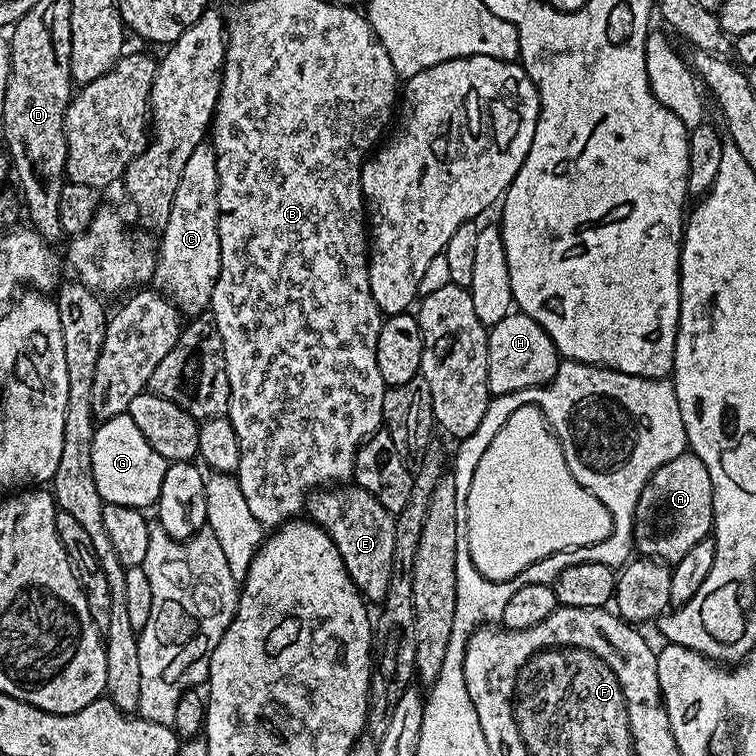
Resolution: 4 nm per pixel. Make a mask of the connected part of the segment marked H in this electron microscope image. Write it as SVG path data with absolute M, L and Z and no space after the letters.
M513 310L506 318L502 318L502 322L491 325L488 333L486 382L493 397L547 386L555 378L561 363L562 357L557 352L550 334L546 334L546 330L542 330L542 326L524 312Z

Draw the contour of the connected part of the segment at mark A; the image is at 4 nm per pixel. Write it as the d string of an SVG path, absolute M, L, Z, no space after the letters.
M685 454L666 462L646 482L636 507L636 528L632 531L634 548L641 557L659 560L669 566L678 563L698 542L709 539L712 531L712 483L706 466L694 455Z

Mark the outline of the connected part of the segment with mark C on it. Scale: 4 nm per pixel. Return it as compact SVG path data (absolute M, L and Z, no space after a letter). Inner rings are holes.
M205 142L198 146L198 150L194 150L194 154L190 154L190 158L186 162L186 166L182 169L182 178L178 178L178 190L174 190L174 202L170 206L170 218L165 222L162 231L159 233L160 244L158 240L158 255L156 258L156 271L154 280L157 285L165 293L170 294L171 301L179 308L185 317L195 318L205 311L212 303L212 291L216 285L216 279L220 273L220 243L218 242L218 218L220 211L218 210L218 162L216 161L216 151L213 150L211 143Z

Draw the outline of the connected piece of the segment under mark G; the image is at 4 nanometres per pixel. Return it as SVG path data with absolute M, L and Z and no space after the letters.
M125 413L97 425L91 447L91 465L94 484L105 504L146 510L148 506L153 507L157 503L169 461L150 446L142 430L135 425L134 418Z

